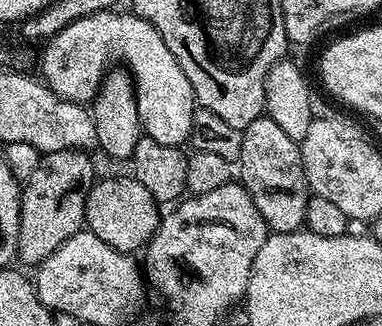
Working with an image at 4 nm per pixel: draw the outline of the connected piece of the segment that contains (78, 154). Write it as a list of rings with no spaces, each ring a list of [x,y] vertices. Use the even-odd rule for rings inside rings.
[[[79,149],[54,151],[41,156],[34,175],[22,182],[20,191],[20,238],[16,248],[19,260],[31,267],[39,266],[66,239],[85,228],[84,212],[88,192],[94,184],[92,161],[87,152]]]

